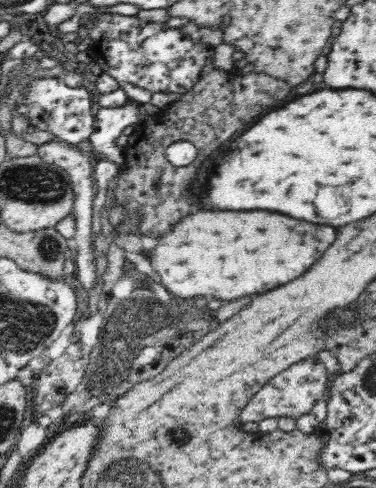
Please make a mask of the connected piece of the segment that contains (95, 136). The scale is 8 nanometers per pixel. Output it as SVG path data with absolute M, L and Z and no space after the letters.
M129 98L127 104L123 106L100 107L94 118L93 133L89 138L97 155L104 155L117 164L124 162L125 149L118 146L115 141L127 126L139 124L139 105L141 105L139 102Z

